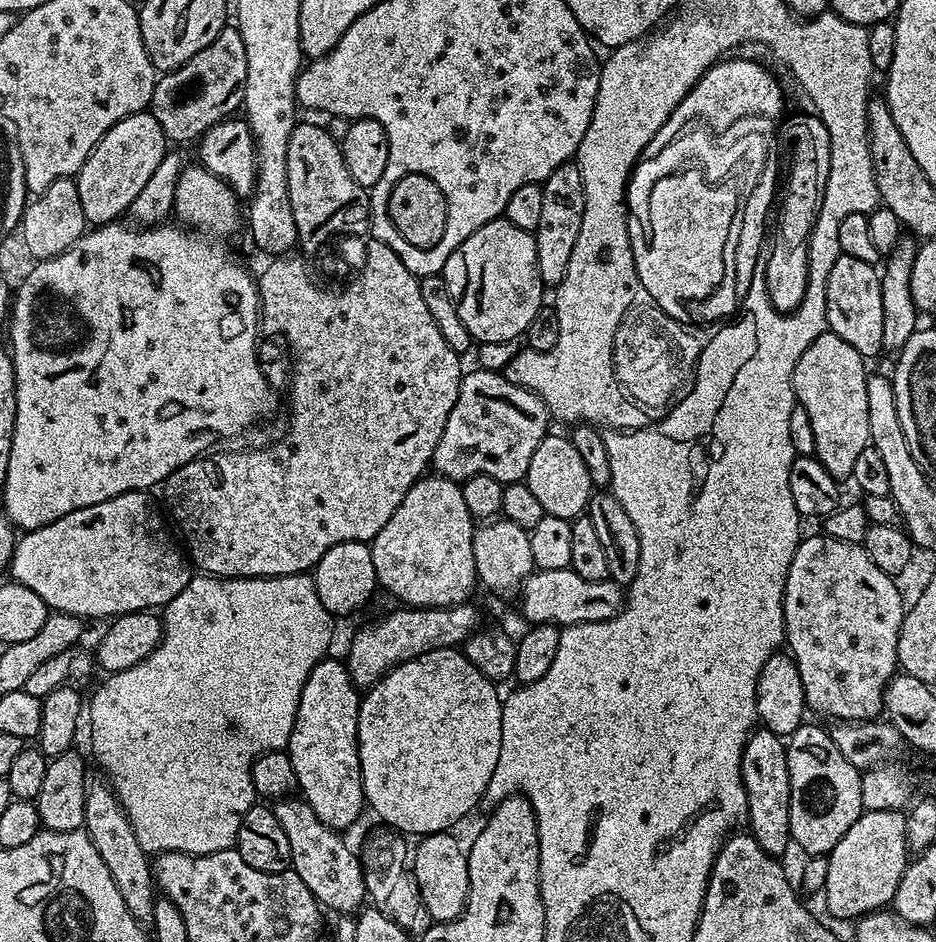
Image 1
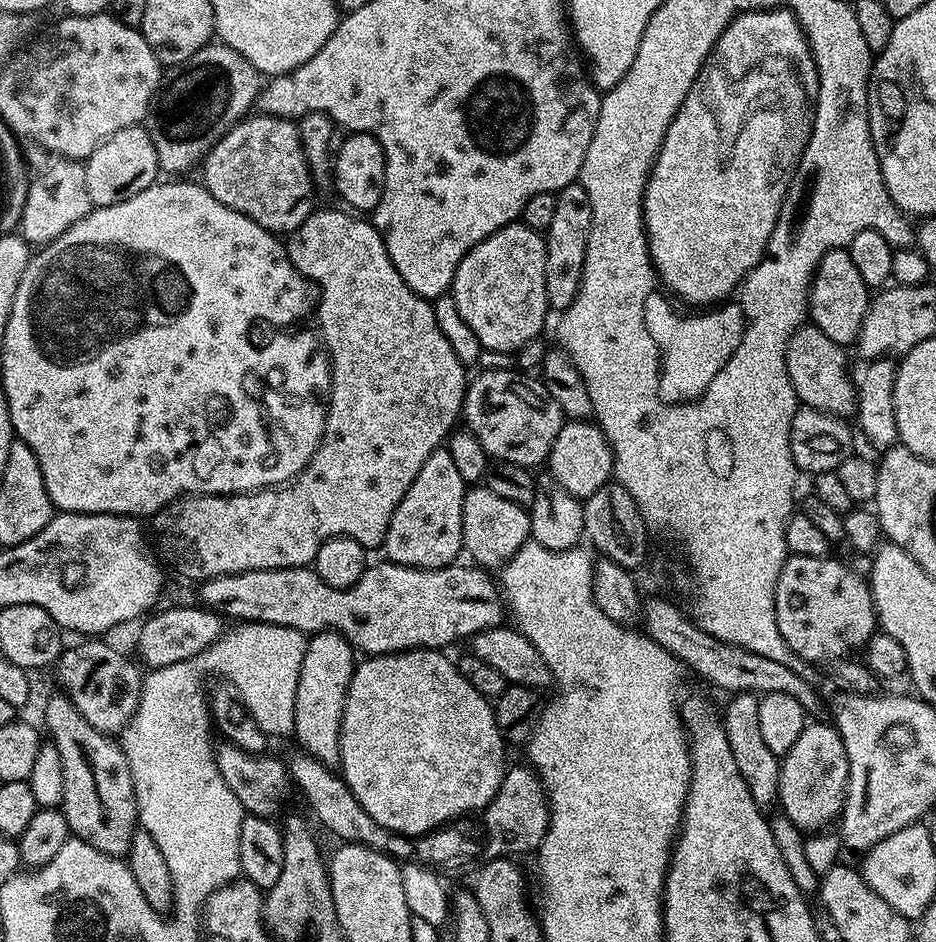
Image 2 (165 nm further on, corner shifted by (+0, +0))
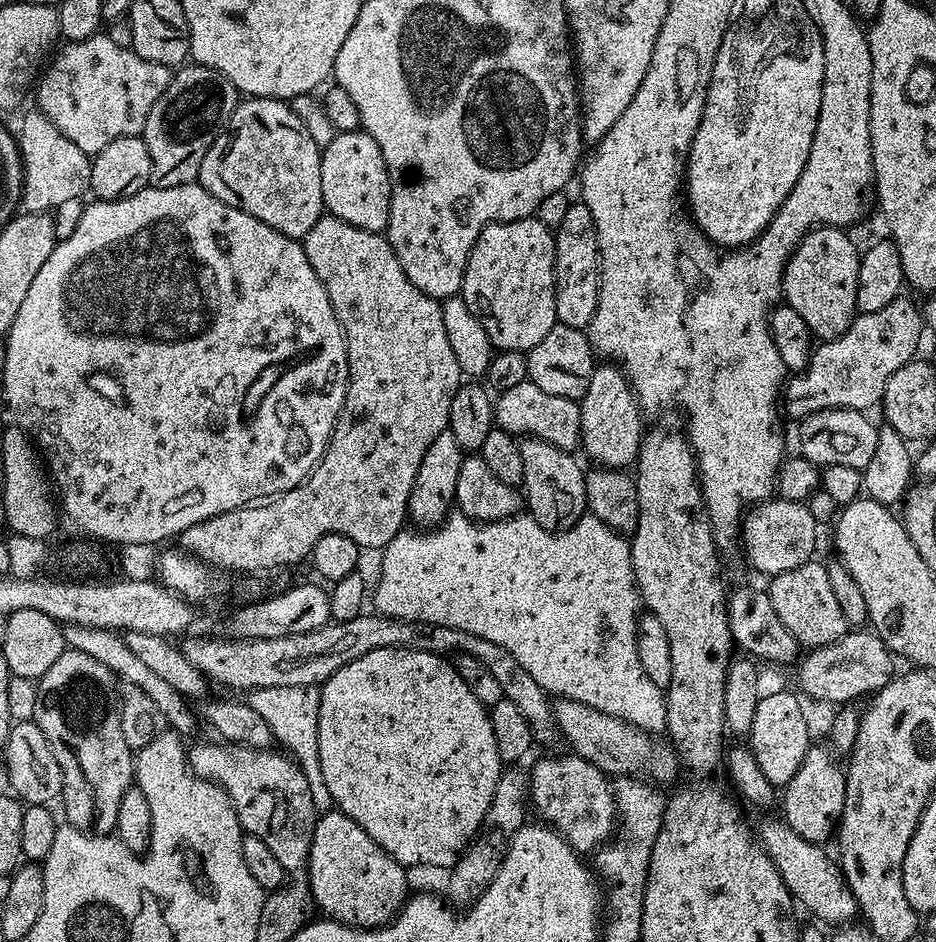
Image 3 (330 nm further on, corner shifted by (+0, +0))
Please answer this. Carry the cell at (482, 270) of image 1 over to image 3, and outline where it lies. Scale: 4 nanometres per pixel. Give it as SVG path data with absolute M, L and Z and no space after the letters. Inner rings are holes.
M538 219L488 224L466 262L462 295L474 318L490 334L493 349L527 353L557 324L556 237Z

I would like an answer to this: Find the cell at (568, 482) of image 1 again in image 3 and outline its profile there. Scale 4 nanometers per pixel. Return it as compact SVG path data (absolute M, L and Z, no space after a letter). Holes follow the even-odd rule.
M597 363L594 374L590 378L590 386L586 386L586 394L578 403L582 418L582 426L580 427L582 452L585 452L593 460L591 462L593 465L601 468L631 469L640 455L640 441L646 431L646 425L640 421L642 419L640 406L636 402L636 396L623 372L616 367L615 363Z

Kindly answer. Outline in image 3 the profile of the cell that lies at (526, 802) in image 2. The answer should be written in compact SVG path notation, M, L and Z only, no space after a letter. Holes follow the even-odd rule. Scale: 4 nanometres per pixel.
M567 755L538 761L530 770L528 794L539 817L552 825L576 852L587 854L606 844L615 833L616 795L604 772L581 756Z

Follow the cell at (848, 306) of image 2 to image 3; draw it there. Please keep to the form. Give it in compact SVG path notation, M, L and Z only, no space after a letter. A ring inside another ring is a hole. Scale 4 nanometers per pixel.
M813 228L792 251L782 278L783 303L789 304L806 321L813 337L833 340L848 331L858 313L858 266L861 249L842 228Z

